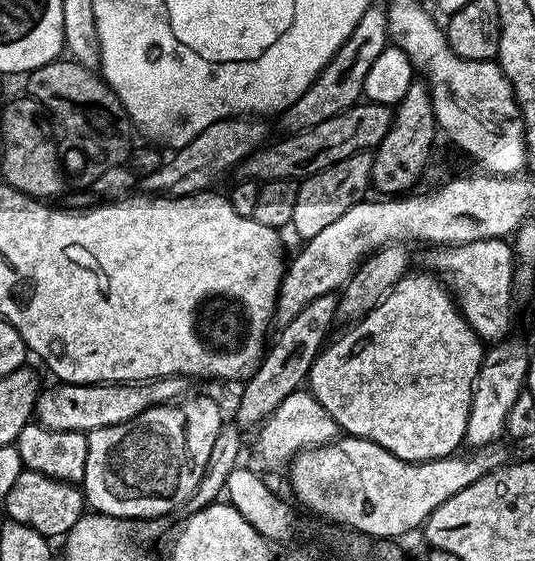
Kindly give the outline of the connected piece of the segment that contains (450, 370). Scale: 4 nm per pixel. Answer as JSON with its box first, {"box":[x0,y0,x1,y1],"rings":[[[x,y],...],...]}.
{"box":[307,272,487,461],"rings":[[[406,272],[404,277],[387,295],[381,303],[375,306],[370,313],[360,318],[337,342],[326,344],[325,348],[317,354],[307,378],[307,389],[313,393],[315,399],[327,409],[341,431],[351,437],[362,437],[395,455],[404,461],[438,461],[440,457],[451,457],[458,452],[457,449],[465,441],[467,431],[467,415],[471,411],[473,388],[477,385],[477,376],[481,370],[481,361],[487,352],[477,332],[465,322],[465,316],[457,308],[452,293],[441,284],[441,278],[432,272],[413,273]]]}

